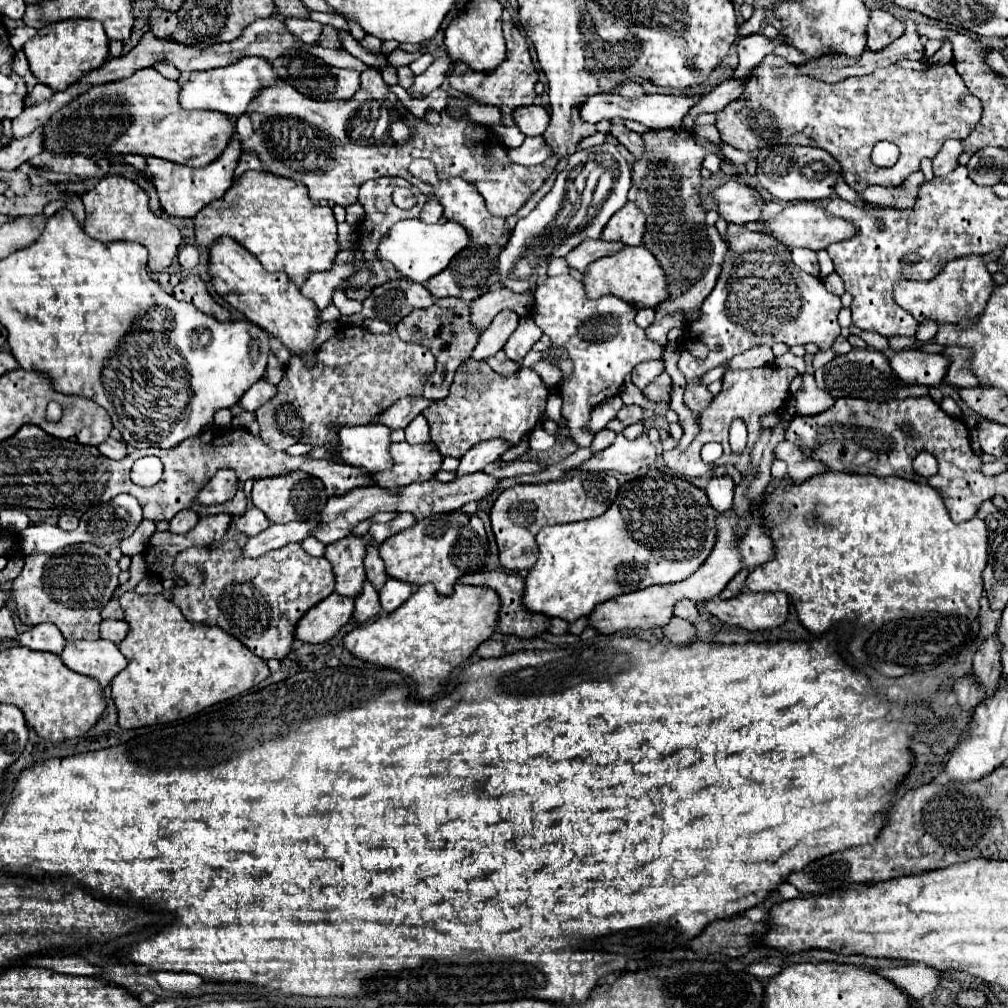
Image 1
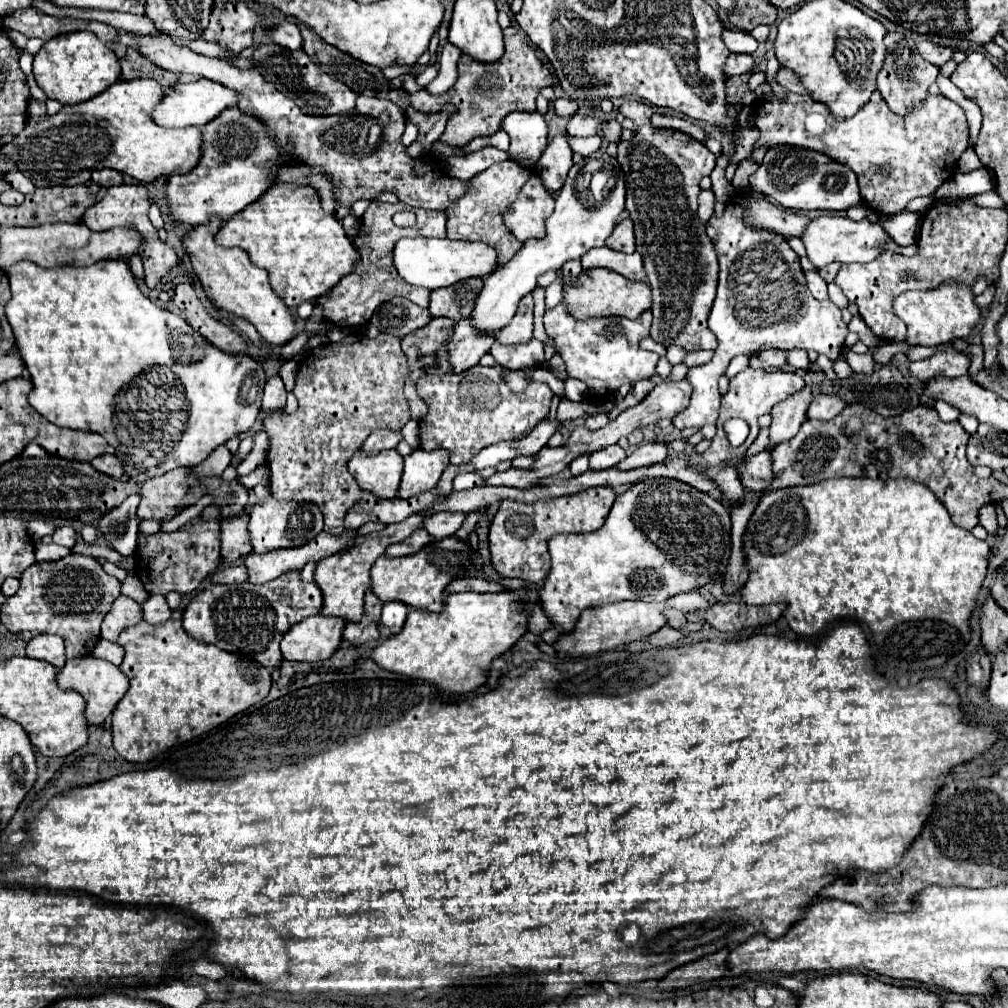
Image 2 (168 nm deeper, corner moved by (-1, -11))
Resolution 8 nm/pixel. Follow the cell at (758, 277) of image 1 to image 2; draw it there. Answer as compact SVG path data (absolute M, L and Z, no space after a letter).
M748 193L732 195L724 213L712 215L706 225L706 233L714 243L720 265L718 295L708 317L708 327L718 337L718 349L714 351L714 359L710 363L688 371L686 379L692 383L694 391L688 409L674 419L676 429L716 423L720 411L718 379L728 369L732 357L740 353L752 355L764 349L812 349L830 357L830 361L836 361L848 335L840 309L830 299L818 301L810 295L810 291L806 291L800 259L790 249L786 237L768 229L746 225L742 207L746 201Z

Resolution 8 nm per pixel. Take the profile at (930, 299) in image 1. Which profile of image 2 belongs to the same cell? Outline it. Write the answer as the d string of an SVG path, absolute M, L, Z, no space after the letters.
M946 285L932 291L908 291L902 293L894 303L894 313L906 323L906 343L908 345L924 345L936 347L942 343L950 343L954 339L968 337L980 319L980 309L974 303L974 293L970 287L962 285Z

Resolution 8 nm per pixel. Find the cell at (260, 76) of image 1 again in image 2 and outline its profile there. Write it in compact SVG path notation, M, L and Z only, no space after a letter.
M198 79L194 83L178 83L164 91L162 101L152 111L152 121L160 127L204 127L210 119L214 119L226 107L234 107L238 103L238 95L220 83L210 79Z

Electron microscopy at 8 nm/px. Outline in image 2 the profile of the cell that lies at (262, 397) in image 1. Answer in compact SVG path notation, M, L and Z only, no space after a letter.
M276 375L276 377L272 377L272 379L266 381L262 409L264 411L276 411L276 409L280 409L284 405L286 405L286 389L284 389L282 379Z

